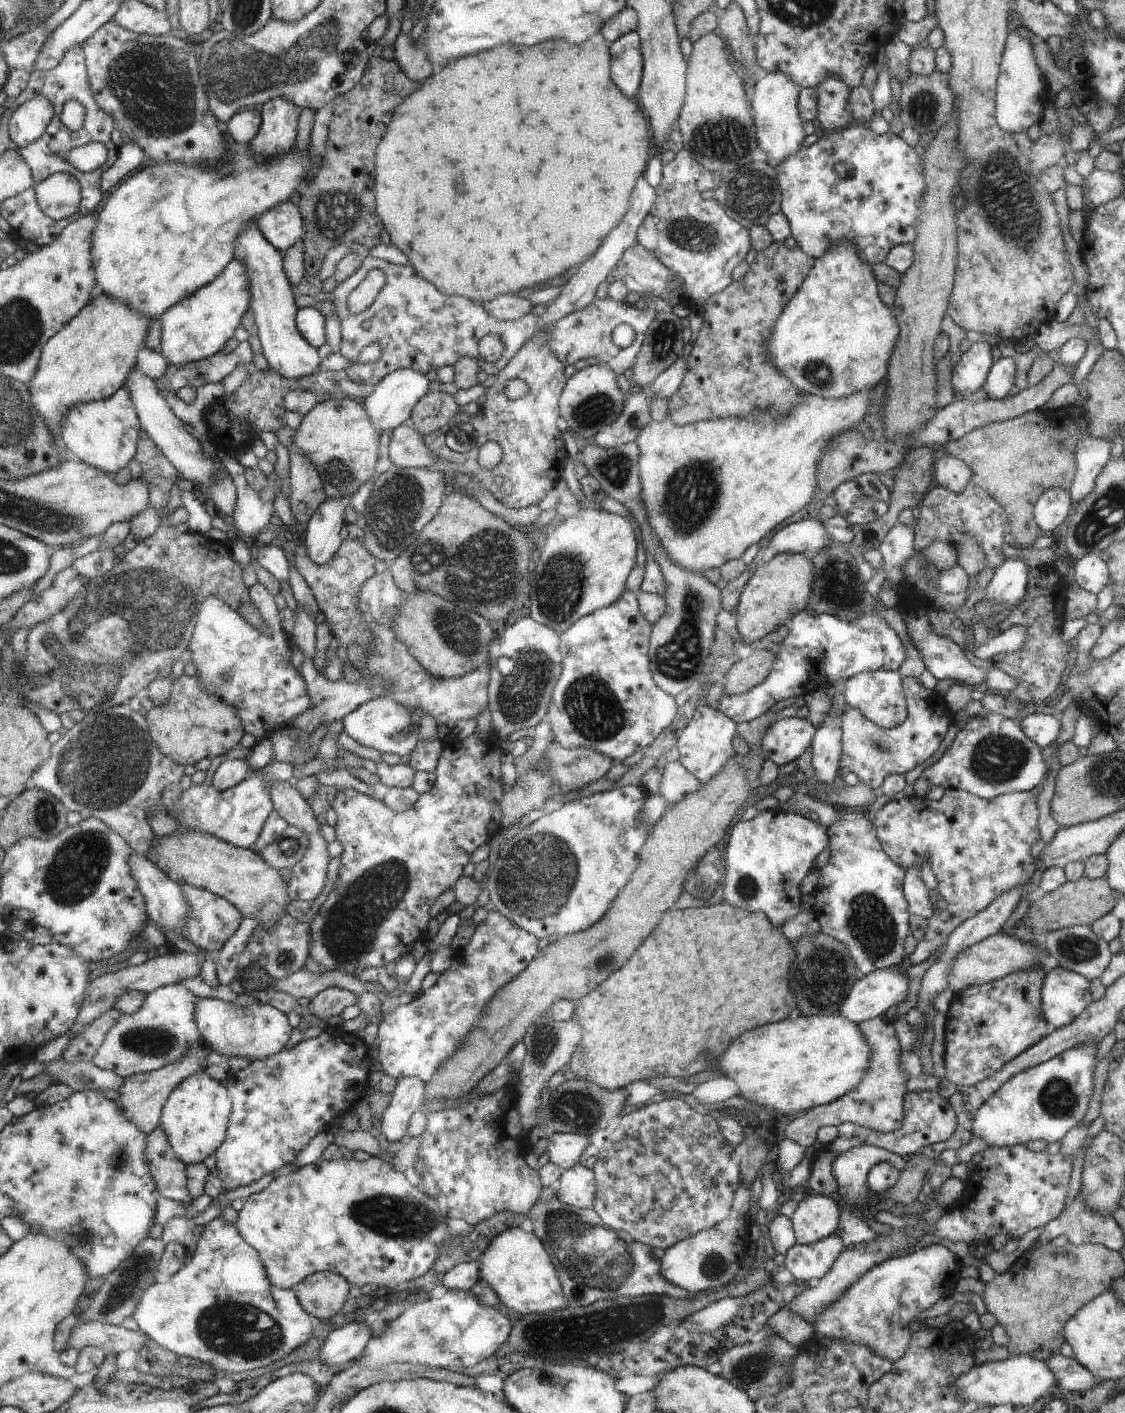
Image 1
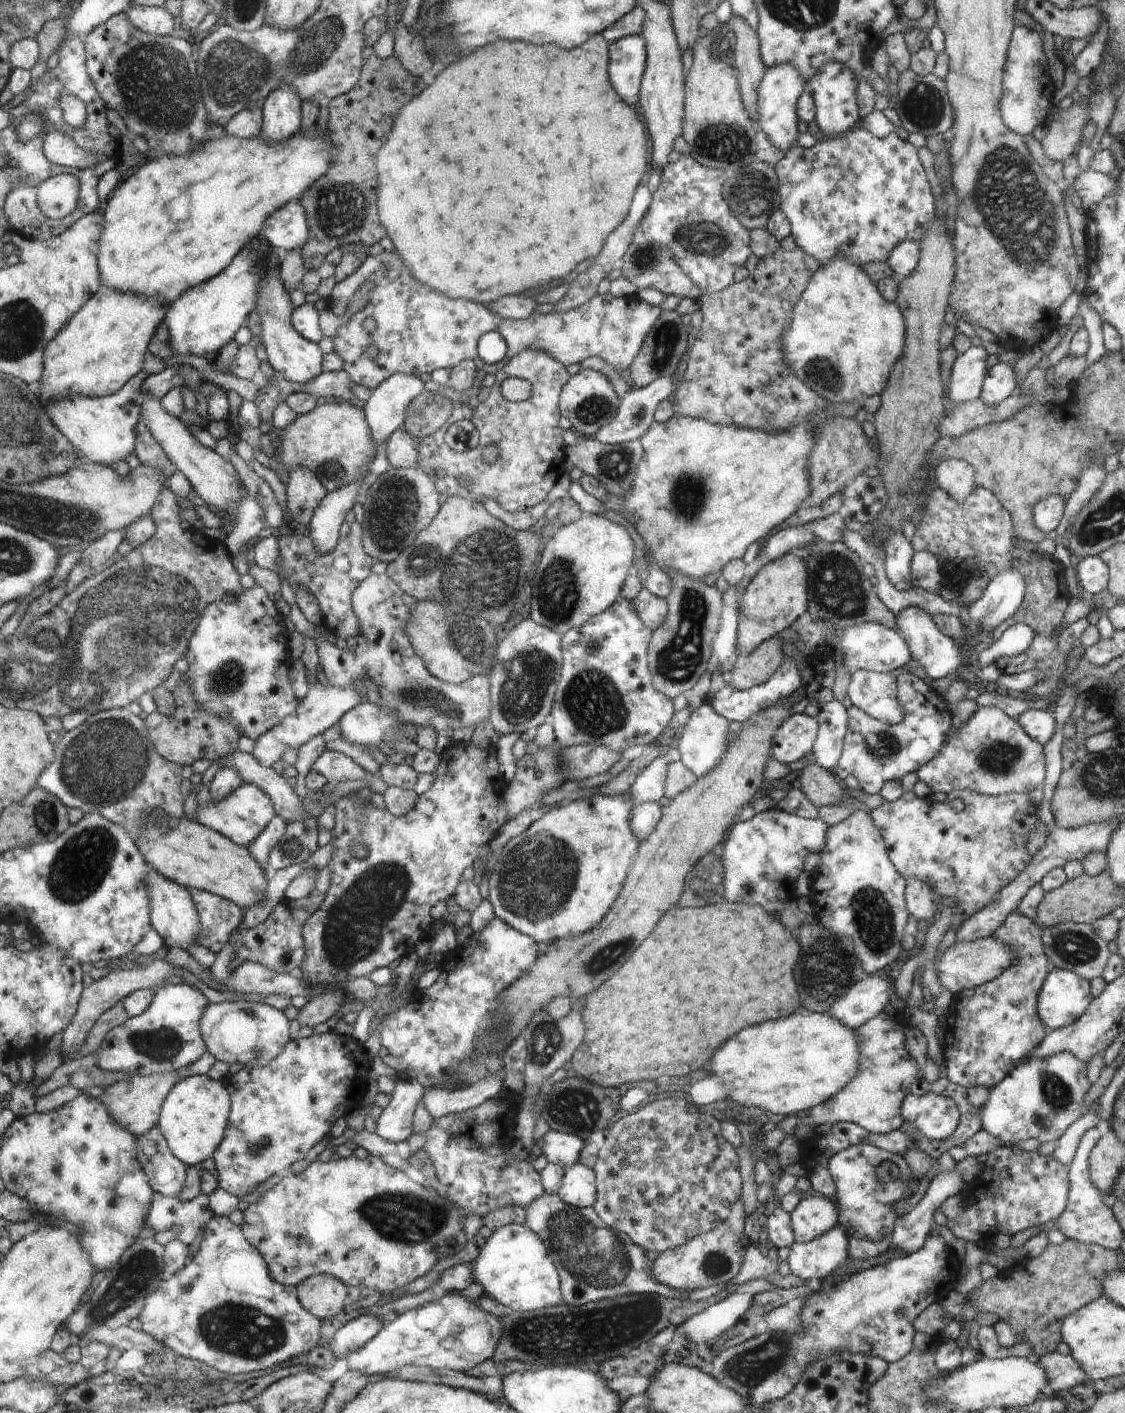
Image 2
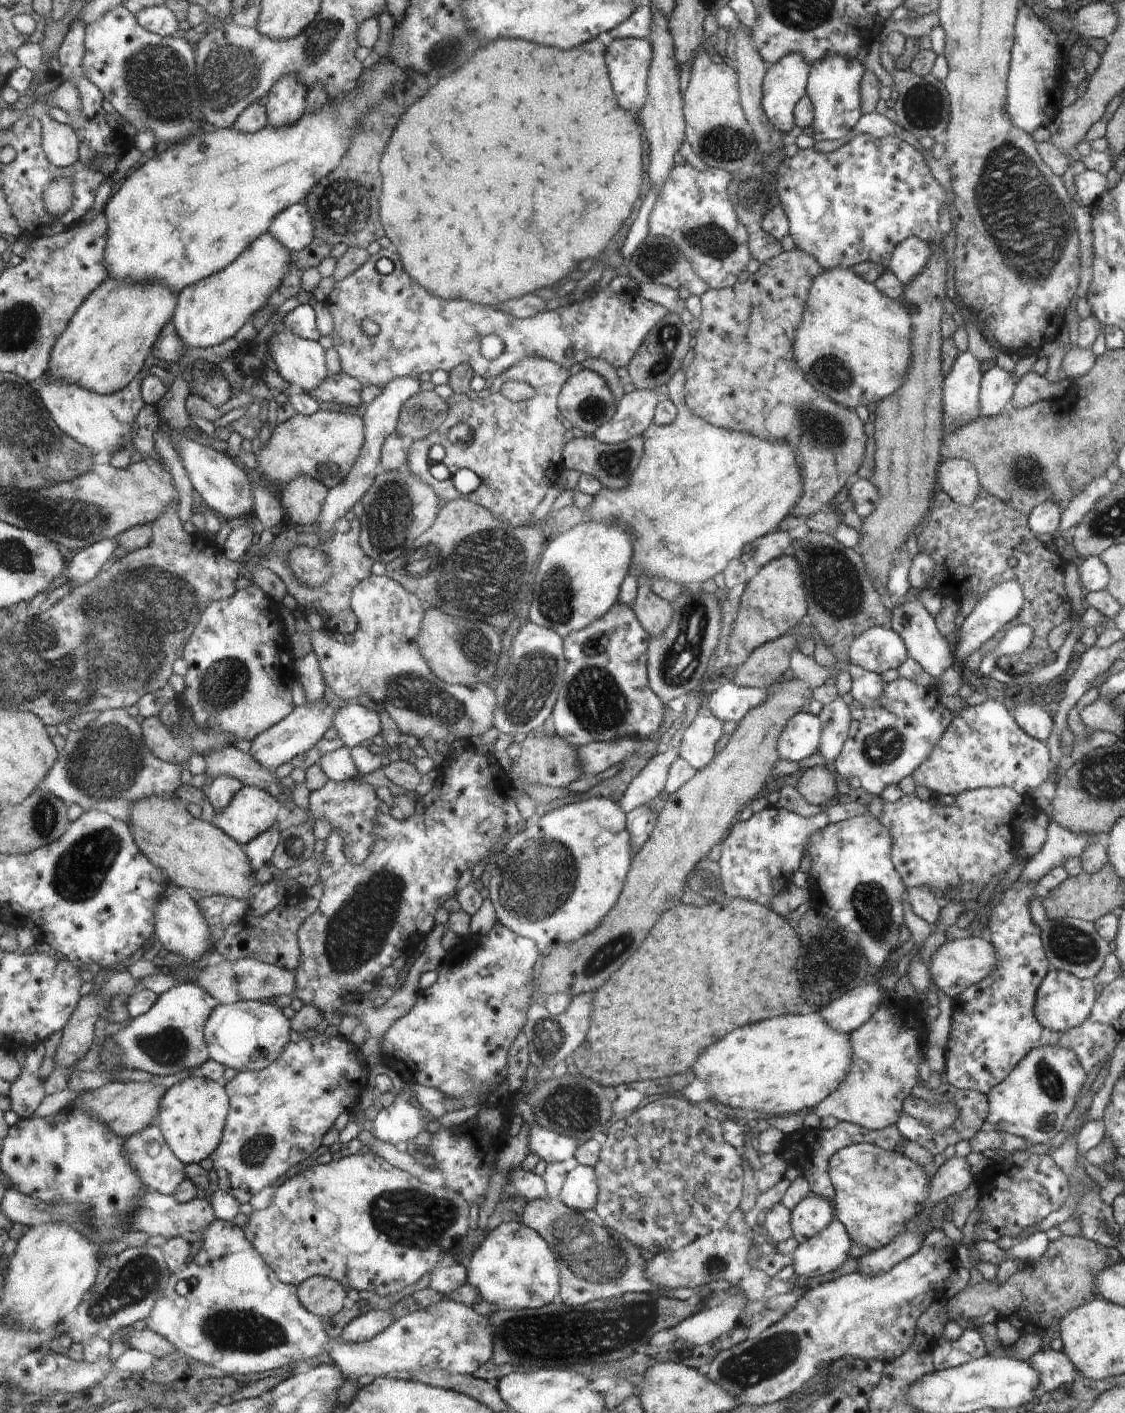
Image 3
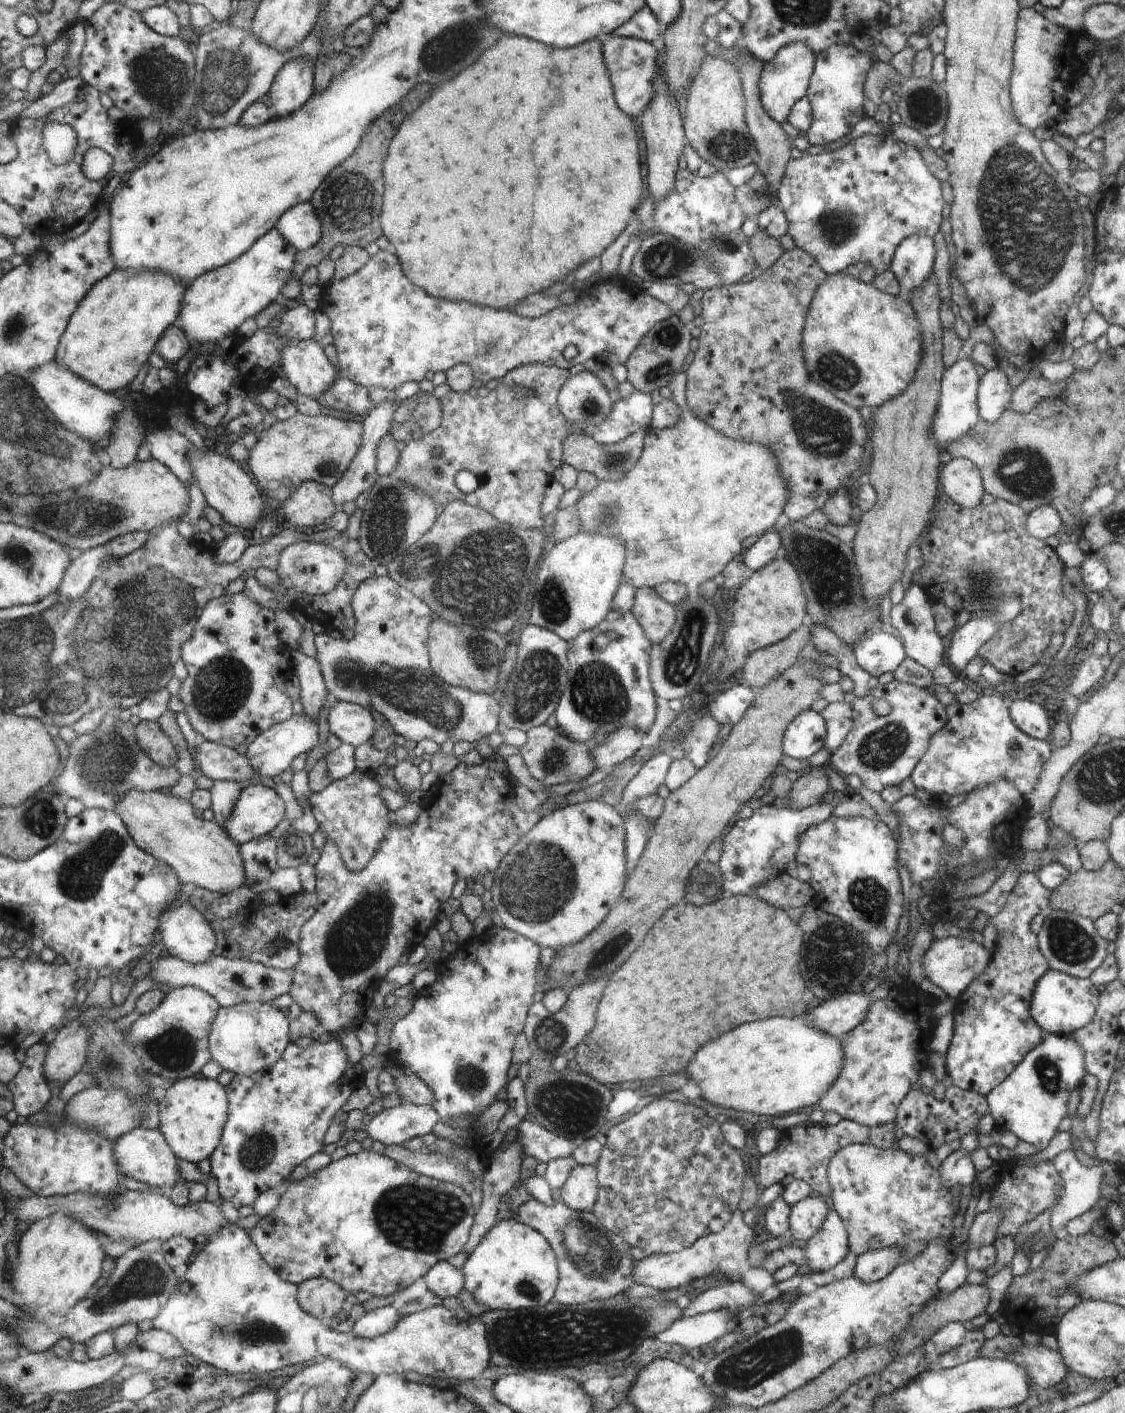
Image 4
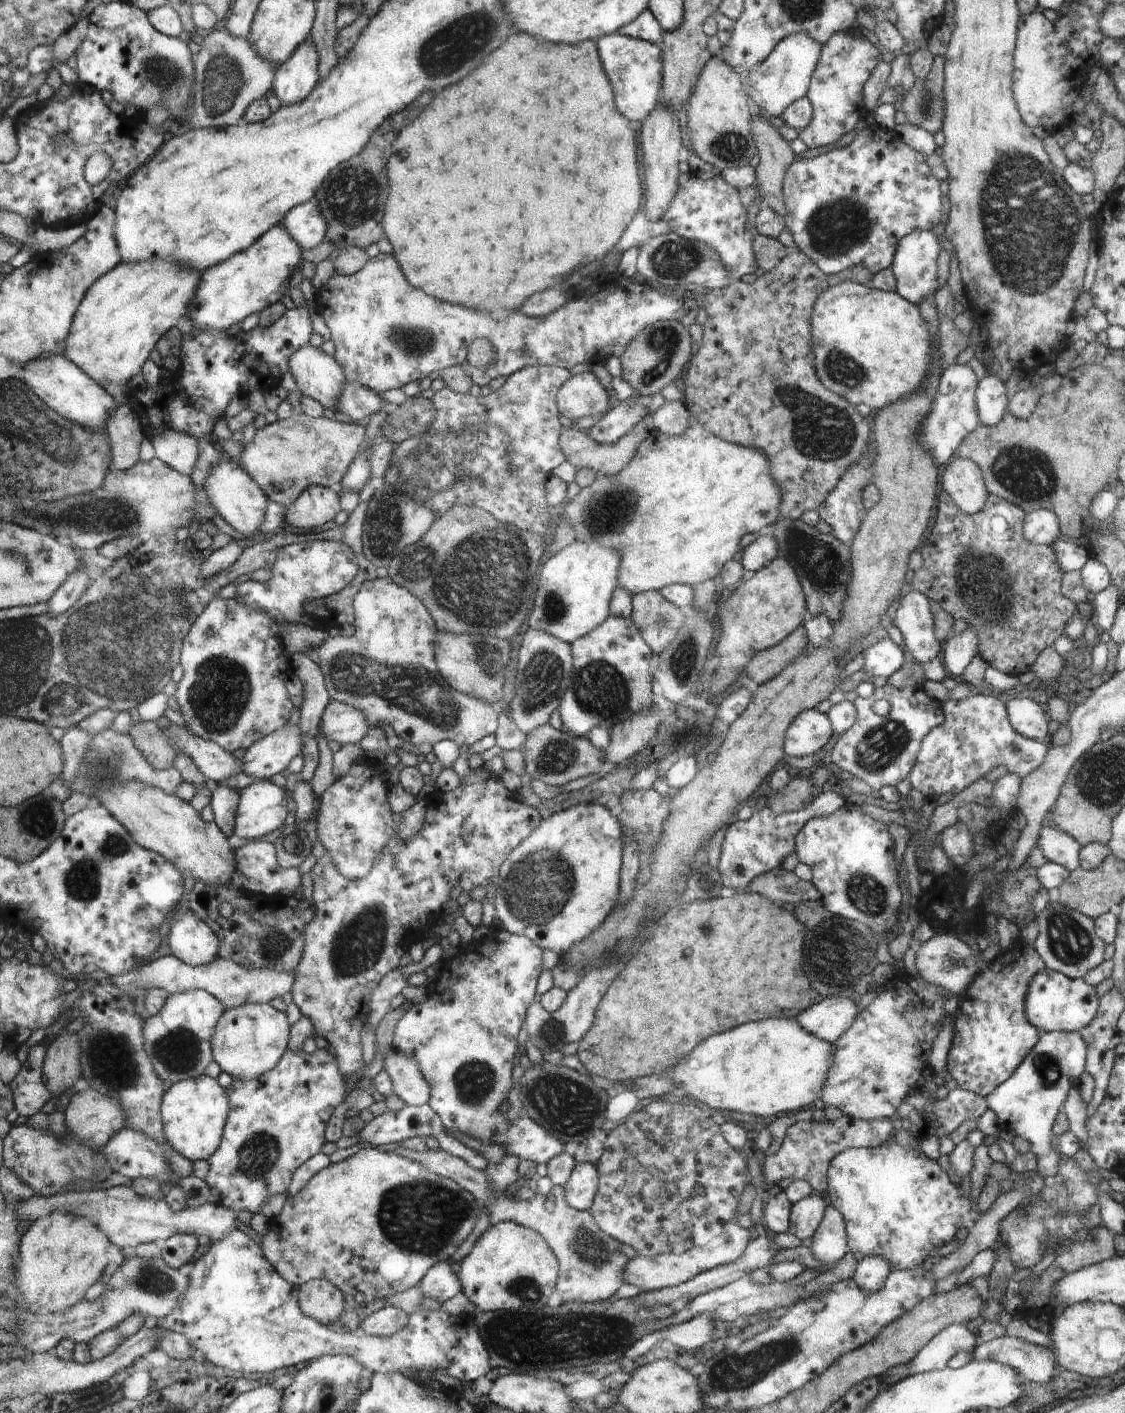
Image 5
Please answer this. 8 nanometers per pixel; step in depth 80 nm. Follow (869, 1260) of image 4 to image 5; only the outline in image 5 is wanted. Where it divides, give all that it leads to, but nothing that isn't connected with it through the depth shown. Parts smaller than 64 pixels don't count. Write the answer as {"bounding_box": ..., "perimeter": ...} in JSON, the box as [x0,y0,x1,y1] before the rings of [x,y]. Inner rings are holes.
{"bounding_box":[854,1255,891,1294],"perimeter":[[[880,1255],[863,1256],[862,1260],[856,1264],[854,1282],[868,1294],[878,1292],[890,1274],[890,1260],[891,1255],[888,1257],[881,1257]]]}

